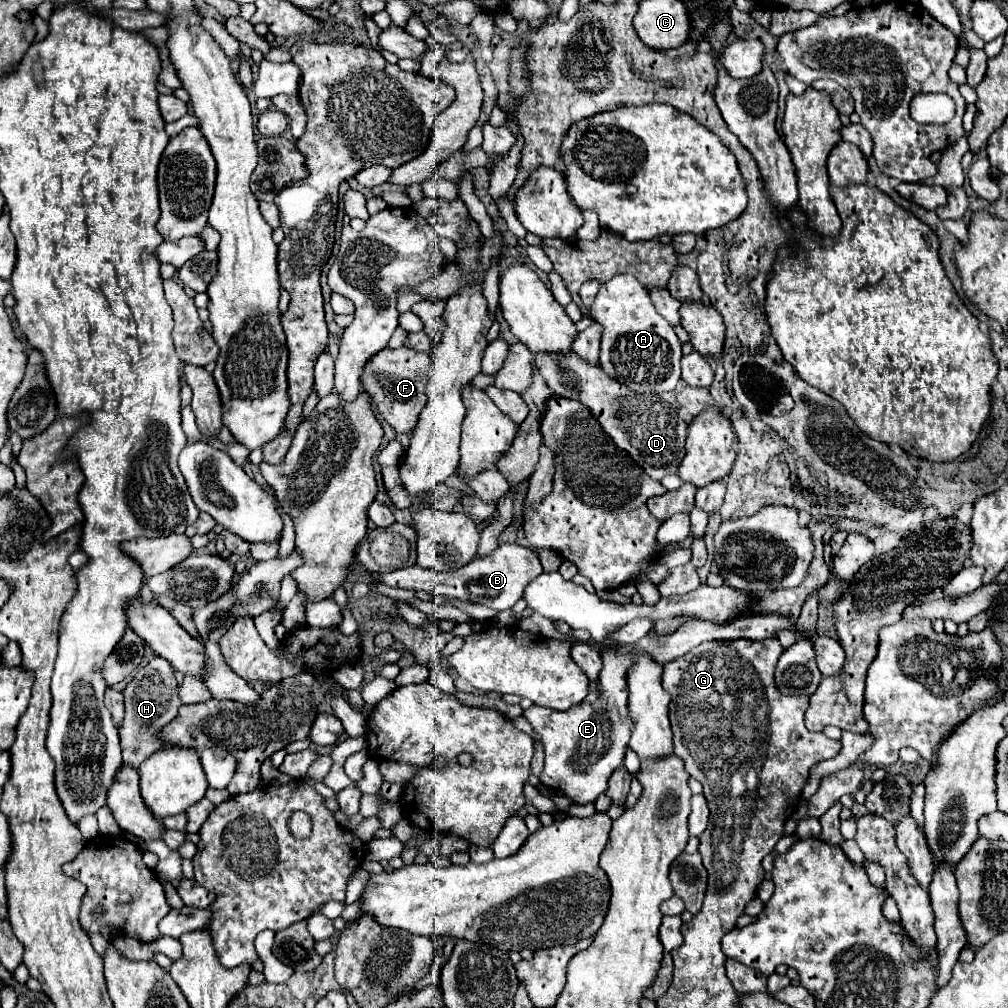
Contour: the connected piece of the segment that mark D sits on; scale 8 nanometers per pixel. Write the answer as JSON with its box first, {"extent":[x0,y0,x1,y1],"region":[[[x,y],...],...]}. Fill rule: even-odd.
{"extent":[536,352,686,480],"region":[[[536,352],[536,368],[542,372],[542,378],[554,396],[570,398],[586,406],[614,444],[626,450],[652,480],[662,480],[668,474],[676,474],[684,456],[686,422],[678,418],[674,404],[662,400],[658,394],[638,394],[624,384],[618,384],[606,376],[598,364],[582,360],[576,352]]]}

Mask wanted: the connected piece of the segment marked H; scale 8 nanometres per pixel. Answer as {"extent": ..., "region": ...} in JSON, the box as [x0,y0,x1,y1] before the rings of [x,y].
{"extent":[118,656,182,768],"region":[[[156,656],[134,674],[132,682],[124,688],[122,694],[124,694],[124,708],[126,708],[124,720],[118,726],[122,760],[124,764],[138,768],[156,750],[166,746],[162,744],[162,738],[158,736],[158,732],[176,718],[176,712],[182,706],[180,696],[178,696],[178,682],[174,676],[174,668],[164,658]]]}

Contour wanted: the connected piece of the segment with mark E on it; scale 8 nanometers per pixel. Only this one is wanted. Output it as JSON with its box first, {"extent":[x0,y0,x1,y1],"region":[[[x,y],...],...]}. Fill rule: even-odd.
{"extent":[524,648,634,804],"region":[[[602,648],[602,672],[600,672],[600,696],[594,704],[576,704],[574,708],[566,712],[554,712],[552,708],[542,708],[542,706],[532,706],[524,712],[524,718],[532,724],[534,732],[540,736],[544,744],[544,754],[546,754],[546,764],[544,772],[540,772],[540,782],[556,792],[562,792],[576,804],[586,804],[594,802],[602,792],[608,788],[608,778],[616,768],[624,764],[624,756],[628,750],[628,740],[630,740],[630,728],[634,726],[628,714],[628,692],[626,692],[626,672],[634,660],[630,660],[630,652],[618,648],[618,652],[610,652],[610,648]]]}

